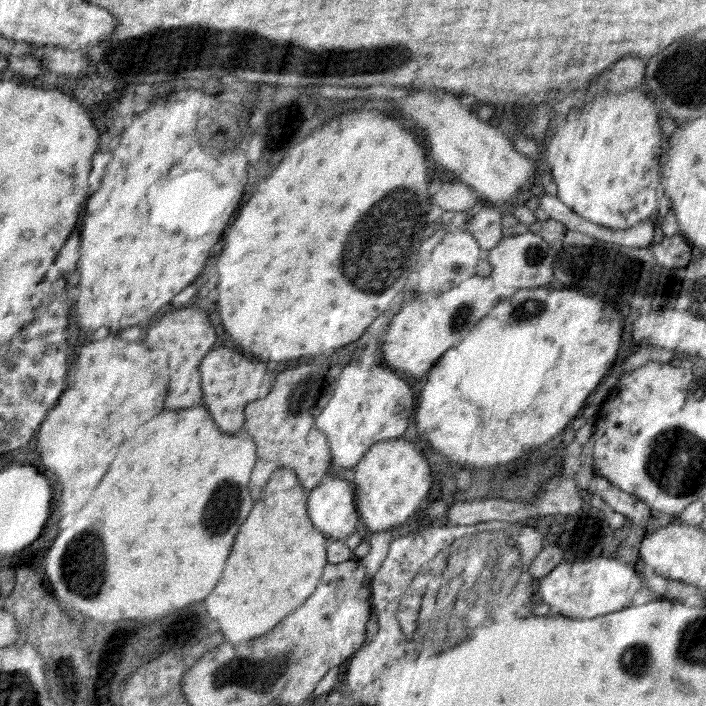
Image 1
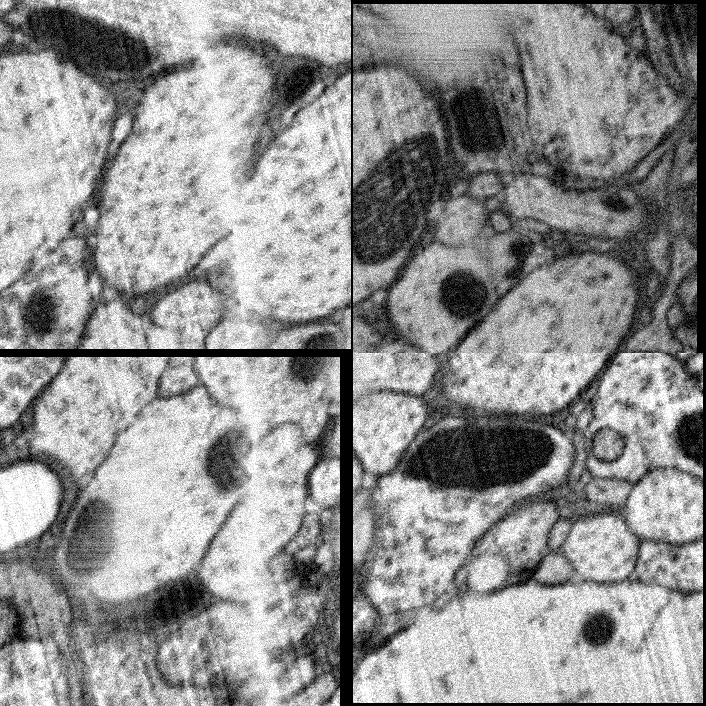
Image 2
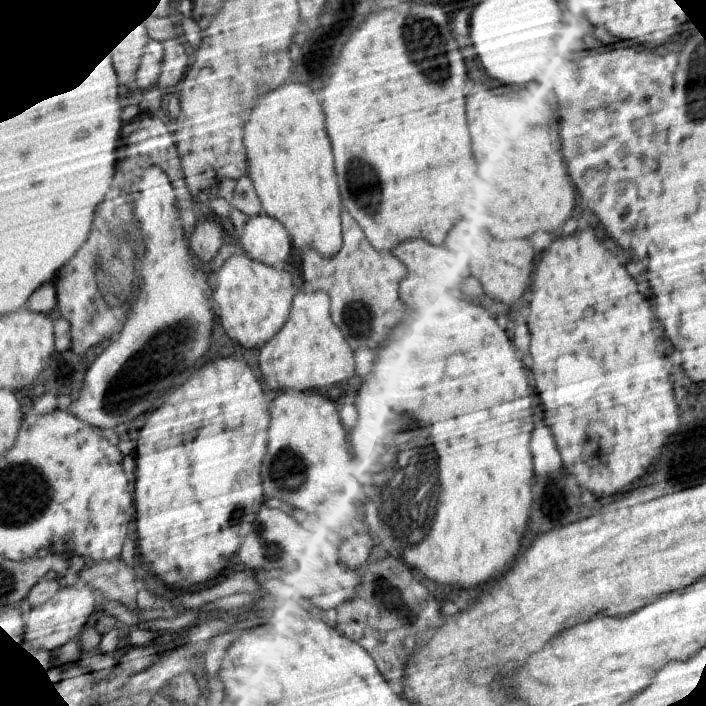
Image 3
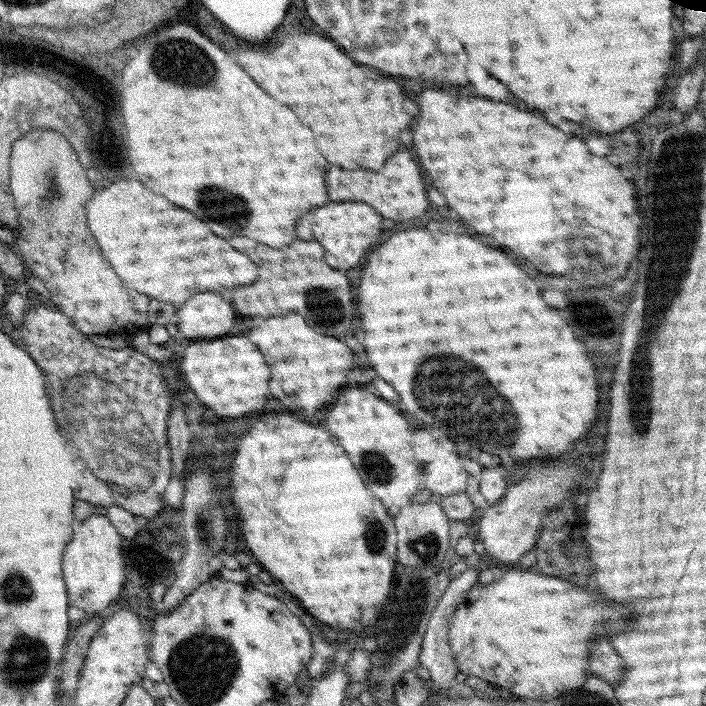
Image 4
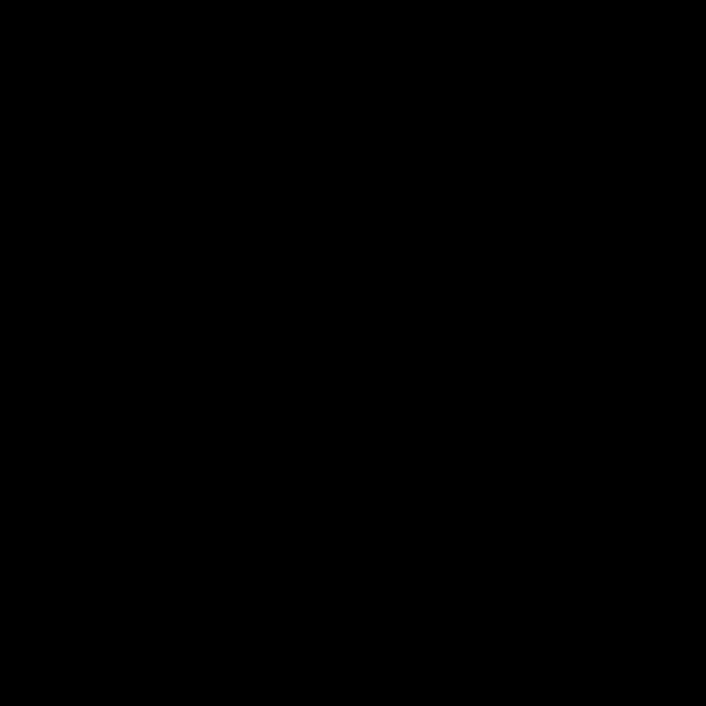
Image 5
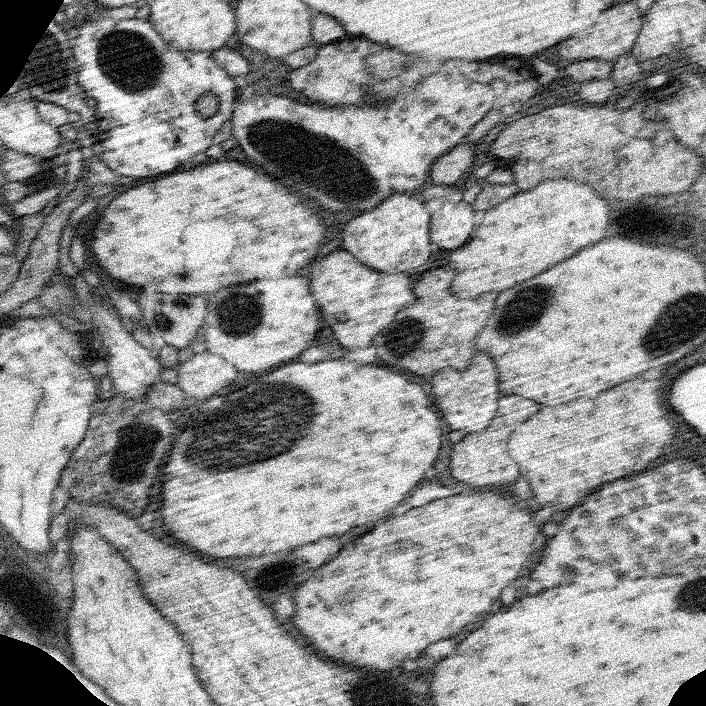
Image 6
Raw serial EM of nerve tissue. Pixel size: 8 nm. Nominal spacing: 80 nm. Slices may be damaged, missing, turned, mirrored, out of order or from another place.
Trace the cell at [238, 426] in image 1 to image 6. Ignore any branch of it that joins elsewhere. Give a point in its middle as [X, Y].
[468, 399]

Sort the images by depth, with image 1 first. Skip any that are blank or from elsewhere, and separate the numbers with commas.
1, 4, 3, 6, 2

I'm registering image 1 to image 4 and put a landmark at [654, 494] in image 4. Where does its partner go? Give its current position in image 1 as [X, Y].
[454, 36]

